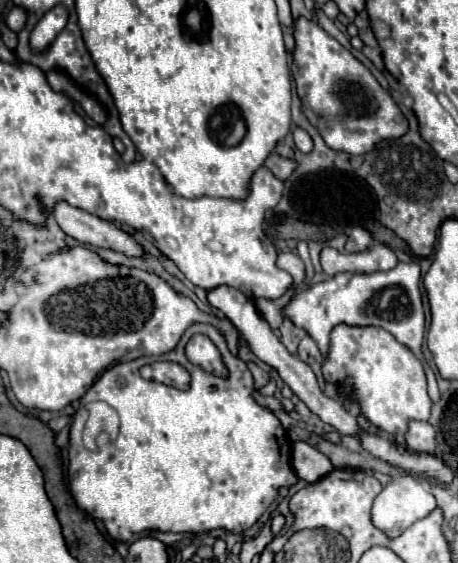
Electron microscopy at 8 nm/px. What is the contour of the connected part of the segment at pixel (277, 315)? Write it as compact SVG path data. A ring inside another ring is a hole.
M287 291L283 297L279 299L255 299L255 307L261 313L261 317L273 327L279 329L283 323L283 309L285 305L291 301L293 291Z

